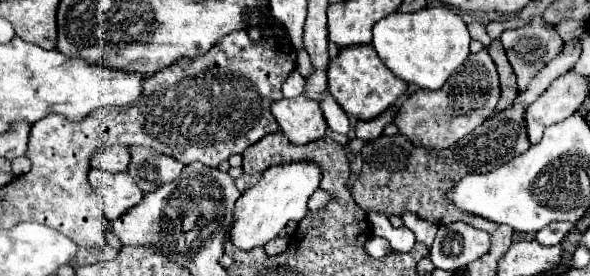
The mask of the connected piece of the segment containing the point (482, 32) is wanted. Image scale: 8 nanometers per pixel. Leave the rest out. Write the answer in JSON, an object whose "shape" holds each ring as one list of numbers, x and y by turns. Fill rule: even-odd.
{"shape":[[472,22,472,24,468,24,468,30,470,30,470,36,472,36,472,38,478,38,478,40,482,42,482,46,484,46,484,48,490,48,492,40,488,38,488,34,486,34,486,28,484,28,482,24,478,24,478,22]]}

